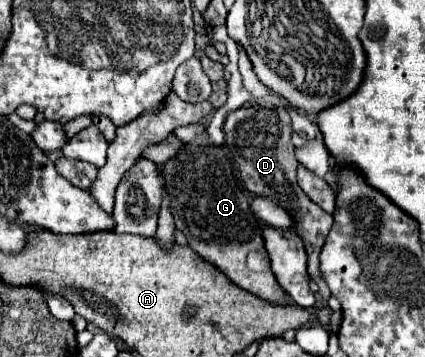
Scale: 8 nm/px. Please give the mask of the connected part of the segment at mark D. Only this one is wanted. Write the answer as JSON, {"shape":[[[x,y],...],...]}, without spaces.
{"shape":[[[255,104],[239,108],[227,116],[223,132],[225,132],[225,144],[229,144],[227,148],[231,150],[231,156],[239,166],[245,188],[255,196],[265,196],[269,200],[275,200],[293,218],[293,228],[303,240],[309,256],[309,276],[315,278],[319,286],[319,296],[323,300],[329,300],[331,292],[325,286],[325,282],[321,282],[319,252],[333,224],[333,216],[321,210],[297,184],[295,178],[297,158],[295,158],[295,146],[291,142],[291,118],[287,108],[273,104]]]}

